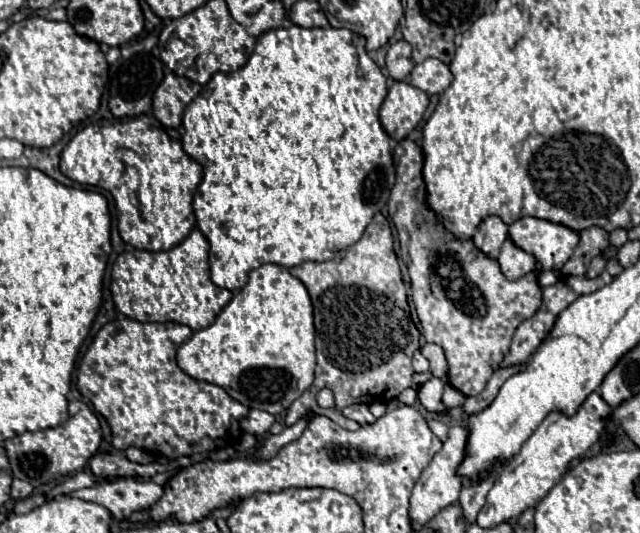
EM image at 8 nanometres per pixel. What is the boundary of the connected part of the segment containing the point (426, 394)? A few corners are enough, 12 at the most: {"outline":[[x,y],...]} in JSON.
{"outline":[[431,377],[417,389],[419,403],[431,413],[447,413],[443,381]]}

